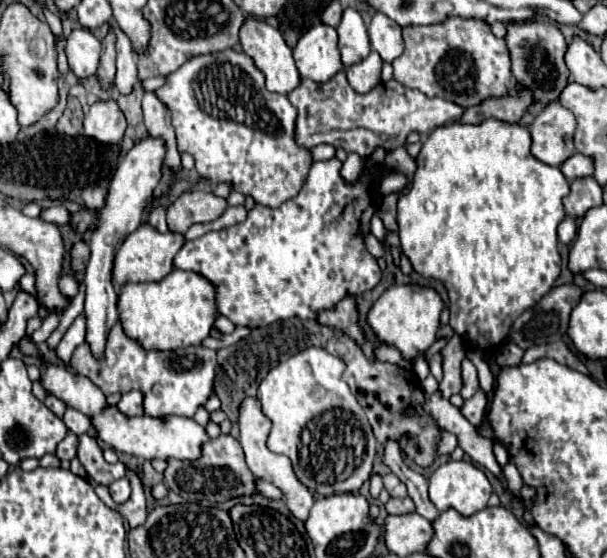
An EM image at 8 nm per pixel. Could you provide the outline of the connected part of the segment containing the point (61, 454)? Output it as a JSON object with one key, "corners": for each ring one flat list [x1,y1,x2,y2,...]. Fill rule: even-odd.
{"corners":[[69,431,67,437,57,445,55,455,57,455,61,461,71,461,71,459,75,457,75,451,77,451,77,435]]}

